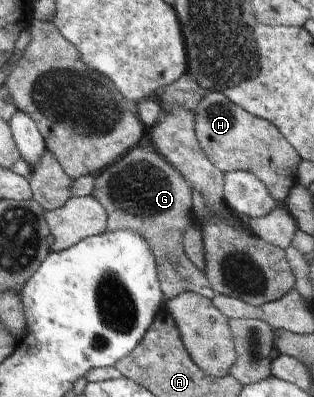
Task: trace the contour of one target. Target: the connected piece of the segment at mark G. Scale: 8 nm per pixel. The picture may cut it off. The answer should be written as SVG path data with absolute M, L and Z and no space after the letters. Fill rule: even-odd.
M137 146L97 174L92 195L106 210L107 231L131 229L148 242L155 257L160 290L166 299L175 298L178 294L189 291L200 294L211 301L212 298L215 298L216 292L211 288L204 271L199 270L187 258L184 251L184 231L196 219L192 210L192 191L188 182L157 151L147 152Z

